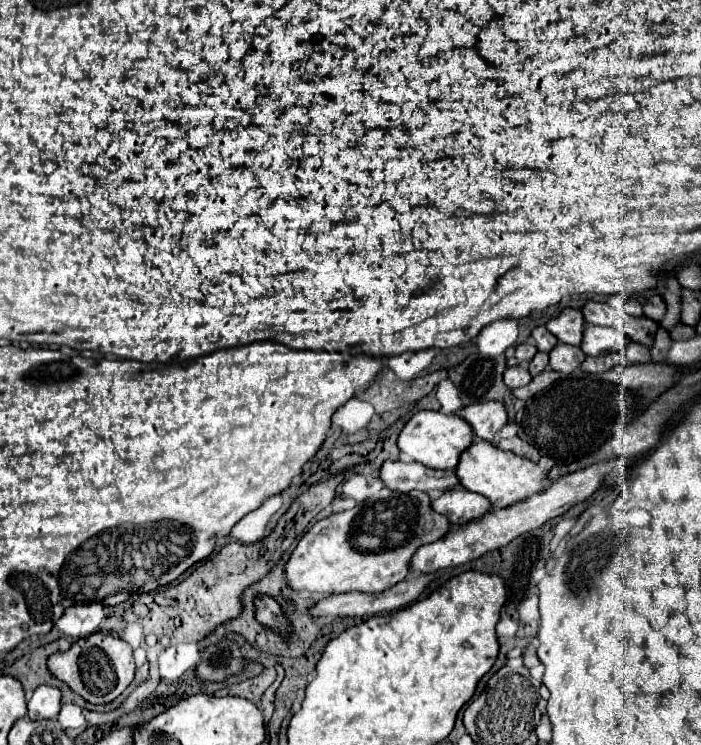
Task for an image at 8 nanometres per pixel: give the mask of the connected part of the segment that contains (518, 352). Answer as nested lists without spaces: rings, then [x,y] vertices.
[[[527,342],[517,344],[517,346],[515,346],[515,360],[517,360],[517,362],[529,362],[535,352],[537,352],[537,348],[535,348],[533,344],[527,344]]]

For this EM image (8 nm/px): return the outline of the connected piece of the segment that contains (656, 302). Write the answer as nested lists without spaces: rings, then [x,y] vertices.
[[[659,294],[649,296],[647,302],[645,302],[645,306],[643,306],[643,312],[645,312],[647,318],[651,318],[655,322],[661,322],[661,318],[665,314],[665,302],[663,302],[663,298]]]

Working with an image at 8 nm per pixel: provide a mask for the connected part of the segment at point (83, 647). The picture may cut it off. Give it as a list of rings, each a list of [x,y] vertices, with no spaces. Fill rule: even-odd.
[[[99,630],[89,638],[77,640],[65,652],[51,654],[47,666],[53,676],[67,682],[75,694],[83,696],[91,704],[107,704],[115,700],[131,684],[135,676],[133,648],[125,640],[109,634],[107,630]]]

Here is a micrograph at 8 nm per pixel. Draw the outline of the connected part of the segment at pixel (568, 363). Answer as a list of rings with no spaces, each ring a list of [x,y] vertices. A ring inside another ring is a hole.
[[[557,344],[551,352],[549,352],[549,366],[557,372],[565,372],[571,374],[575,368],[579,368],[579,364],[585,360],[585,354],[581,350],[577,350],[577,346],[569,346],[569,344]]]

